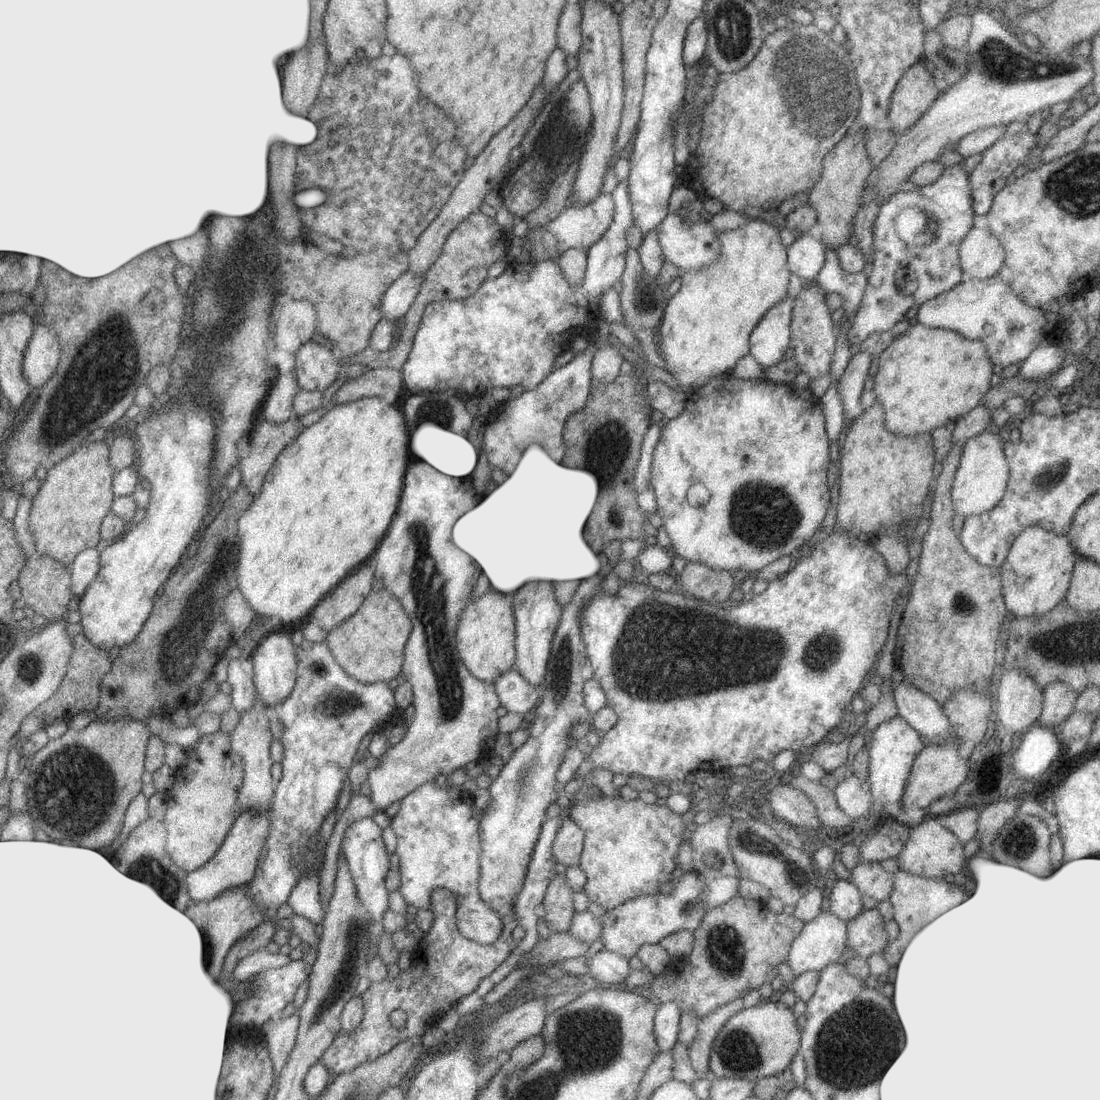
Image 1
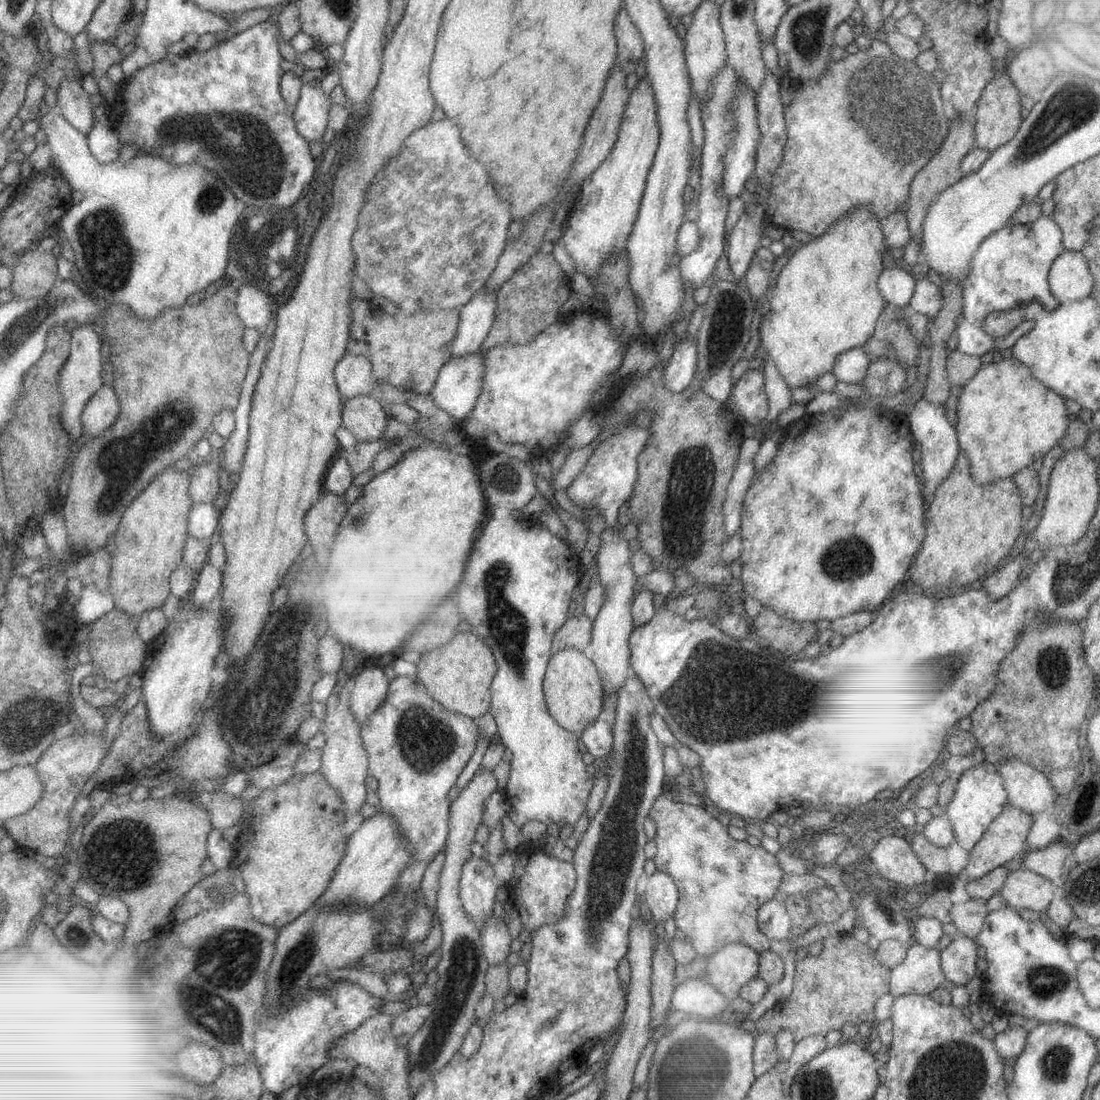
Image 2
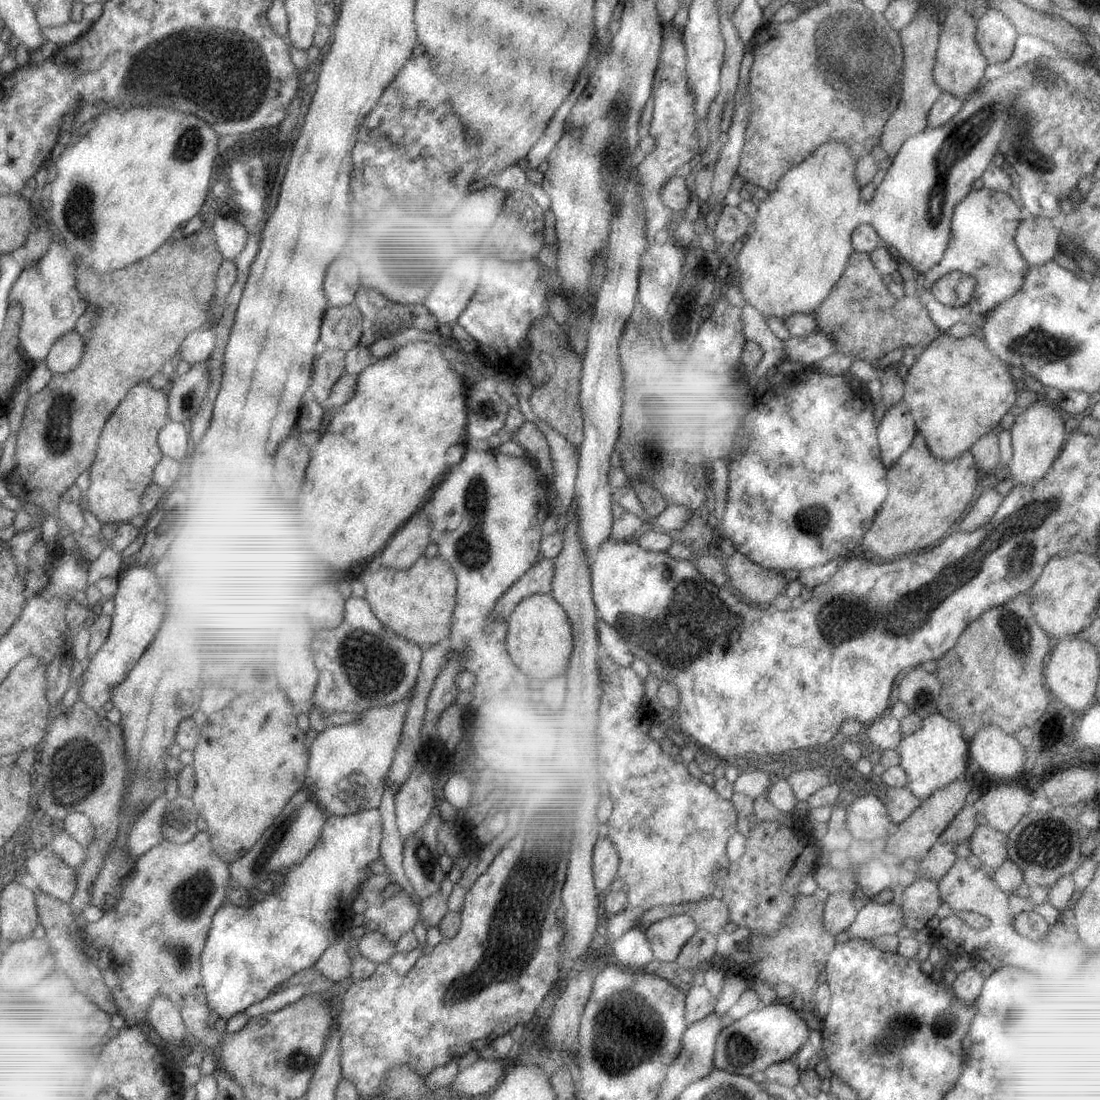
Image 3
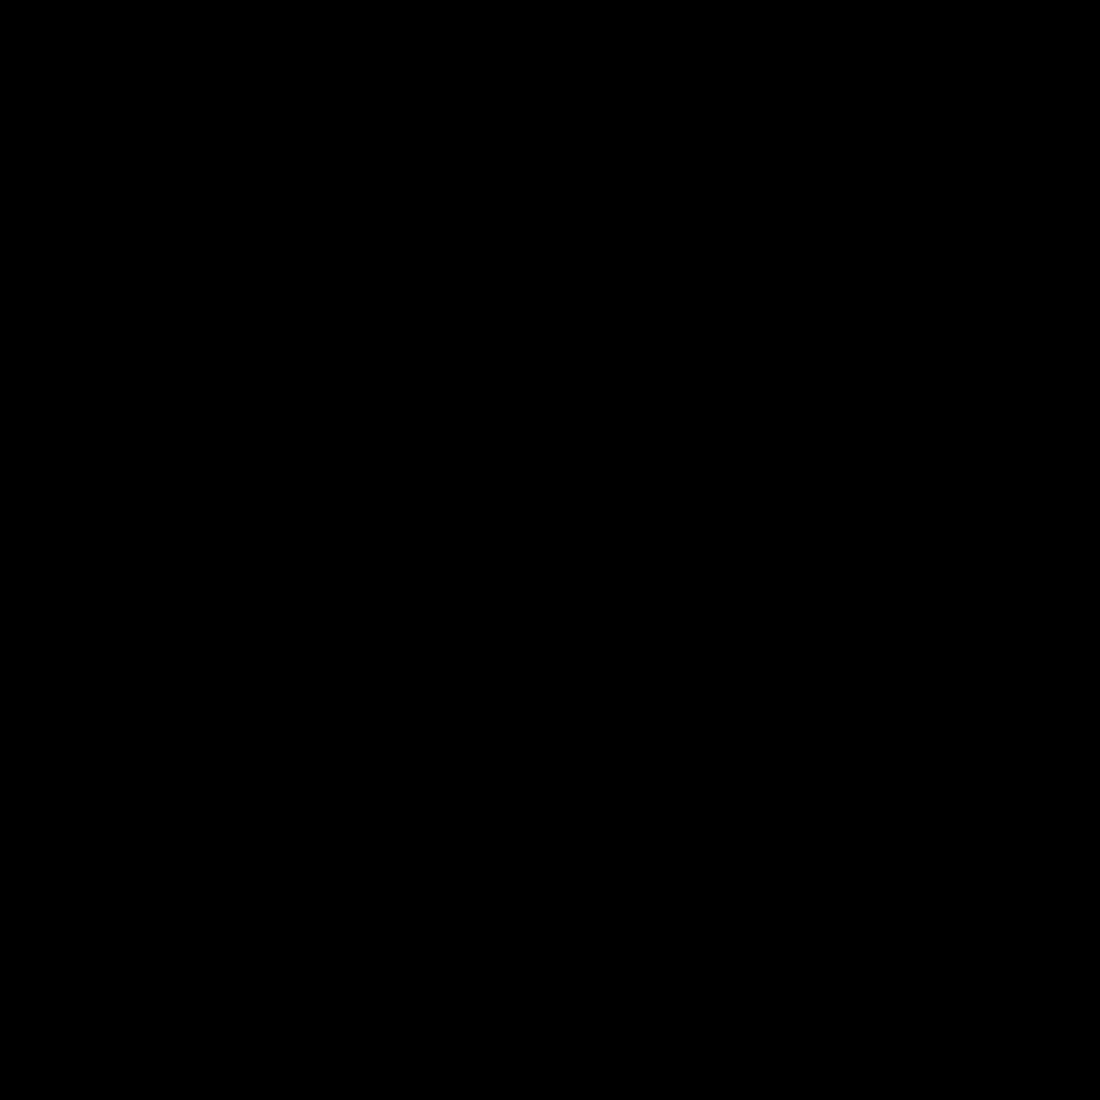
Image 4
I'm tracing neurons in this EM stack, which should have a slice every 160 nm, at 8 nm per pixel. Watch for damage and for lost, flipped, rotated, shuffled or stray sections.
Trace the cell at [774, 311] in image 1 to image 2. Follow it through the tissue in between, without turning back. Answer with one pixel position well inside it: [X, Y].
[851, 367]

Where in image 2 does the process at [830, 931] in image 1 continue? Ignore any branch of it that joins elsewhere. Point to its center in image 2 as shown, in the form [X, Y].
[923, 971]

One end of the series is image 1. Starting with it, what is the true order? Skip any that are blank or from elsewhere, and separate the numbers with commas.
1, 2, 3

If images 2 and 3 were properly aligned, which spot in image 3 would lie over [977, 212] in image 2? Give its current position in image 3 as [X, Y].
[936, 175]

